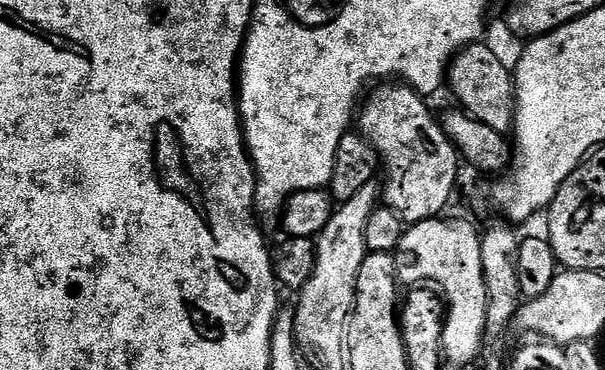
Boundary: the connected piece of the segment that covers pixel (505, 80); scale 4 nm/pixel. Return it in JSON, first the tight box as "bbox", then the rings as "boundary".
{"bbox":[445,43,515,135],"boundary":[[[472,43],[459,50],[451,58],[451,64],[448,68],[445,78],[446,84],[451,85],[451,93],[456,97],[458,108],[464,113],[469,114],[473,119],[485,123],[485,127],[493,127],[493,131],[504,135],[512,132],[515,124],[515,85],[513,82],[513,73],[510,68],[503,66],[503,61],[484,43]]]}

